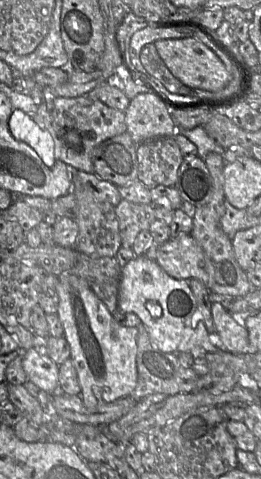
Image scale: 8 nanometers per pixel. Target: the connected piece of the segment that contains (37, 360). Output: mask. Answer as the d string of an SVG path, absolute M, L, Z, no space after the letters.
M30 348L22 359L27 381L39 386L50 395L59 394L59 365L47 353Z

